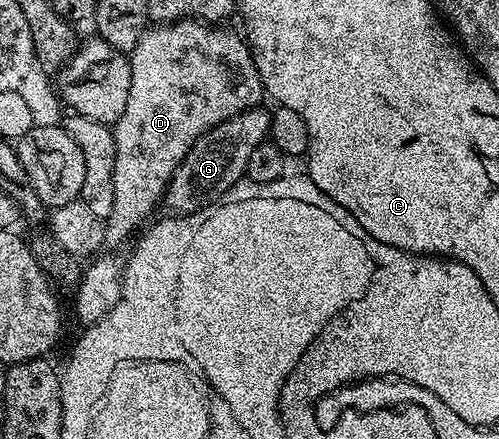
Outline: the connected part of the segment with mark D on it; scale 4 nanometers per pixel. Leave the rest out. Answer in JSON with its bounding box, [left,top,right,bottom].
[105,20,263,243]

